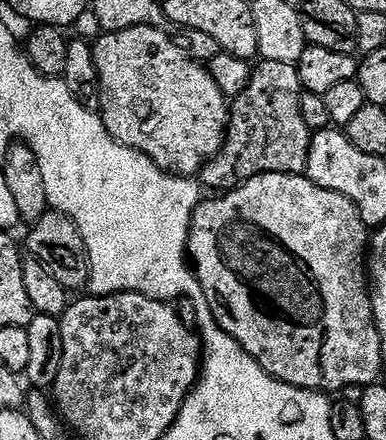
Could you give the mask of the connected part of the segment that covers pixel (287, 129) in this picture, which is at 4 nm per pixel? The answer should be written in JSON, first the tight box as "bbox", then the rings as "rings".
{"bbox":[198,60,312,191],"rings":[[[260,60],[252,68],[249,87],[230,102],[227,137],[217,156],[199,170],[198,180],[208,190],[226,191],[262,173],[306,174],[312,132],[301,119],[304,92],[295,65]]]}

